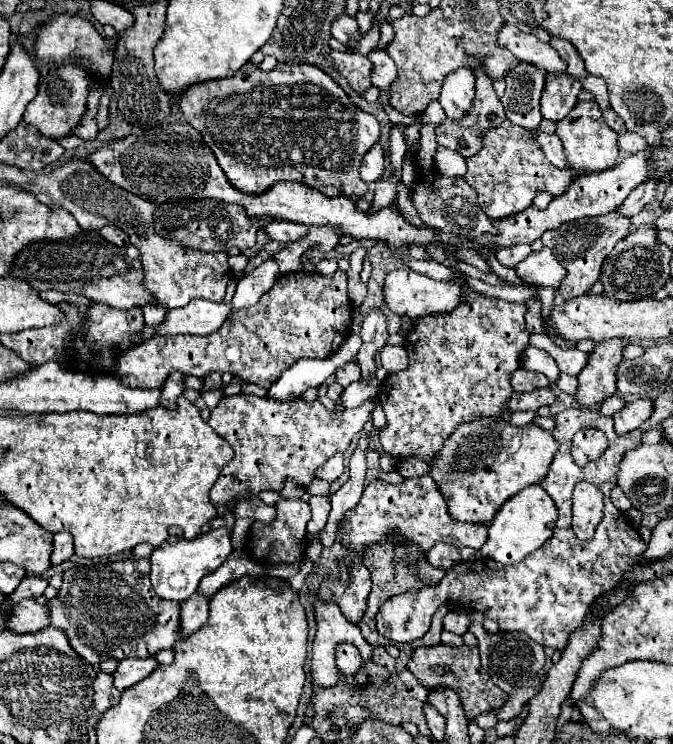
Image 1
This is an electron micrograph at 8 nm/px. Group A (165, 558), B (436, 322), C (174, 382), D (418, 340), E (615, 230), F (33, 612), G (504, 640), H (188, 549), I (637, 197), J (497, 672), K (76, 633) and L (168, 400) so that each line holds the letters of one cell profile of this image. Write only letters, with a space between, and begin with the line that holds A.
A H
B D
C L
E
F
G J
I
K

